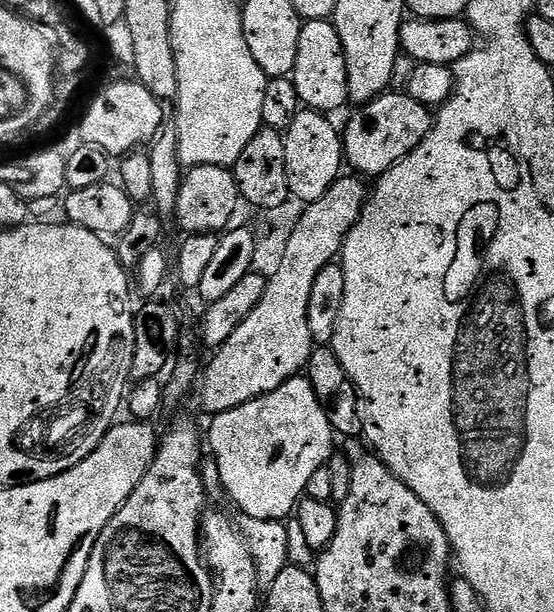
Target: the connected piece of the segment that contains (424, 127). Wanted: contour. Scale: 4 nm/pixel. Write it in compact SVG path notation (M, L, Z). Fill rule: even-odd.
M401 90L387 91L371 102L360 105L356 111L357 113L346 122L345 128L343 124L343 160L348 167L350 164L354 168L350 168L354 173L365 178L380 178L387 170L391 170L391 166L407 158L407 154L411 154L411 150L415 150L415 146L419 146L419 142L427 138L435 119L434 113L426 105L415 102L415 98Z

